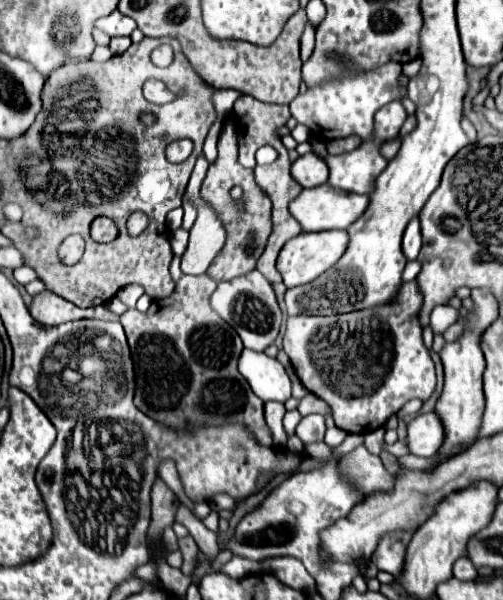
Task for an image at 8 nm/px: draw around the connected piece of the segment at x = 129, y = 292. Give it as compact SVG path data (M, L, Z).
M132 284L132 286L128 286L128 288L122 288L122 290L118 292L118 298L120 298L128 308L134 308L134 306L136 306L136 300L138 300L142 294L144 294L144 288L140 288L138 284Z

